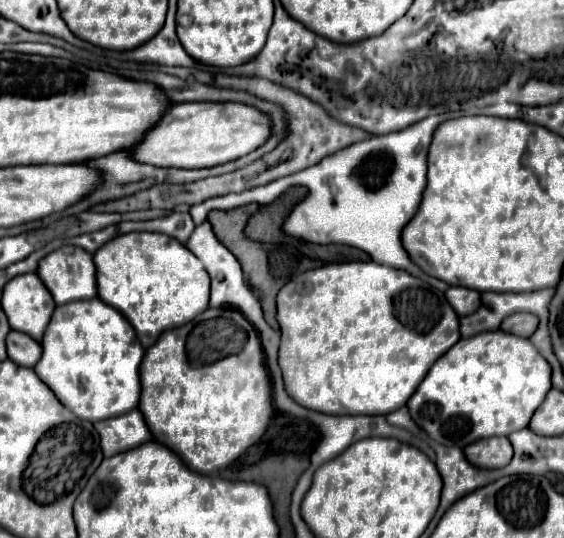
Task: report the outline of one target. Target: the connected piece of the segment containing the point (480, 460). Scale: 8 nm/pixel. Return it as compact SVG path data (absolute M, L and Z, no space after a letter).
M491 437L481 439L463 449L469 463L475 463L475 467L485 469L499 469L505 467L511 461L513 449L507 437Z

